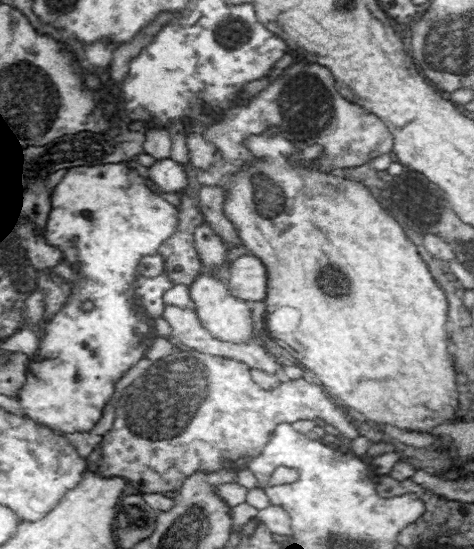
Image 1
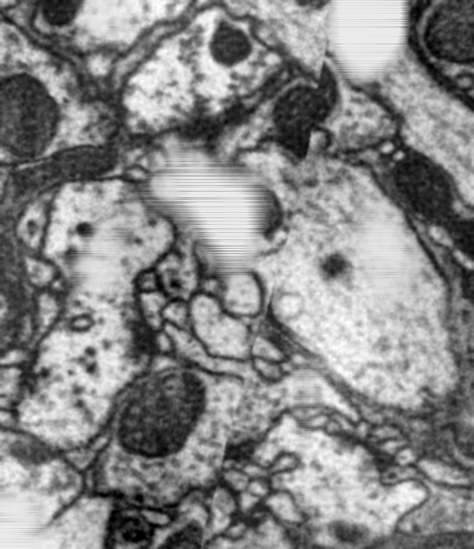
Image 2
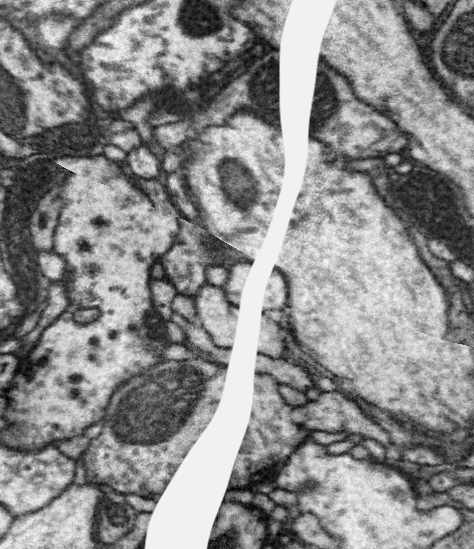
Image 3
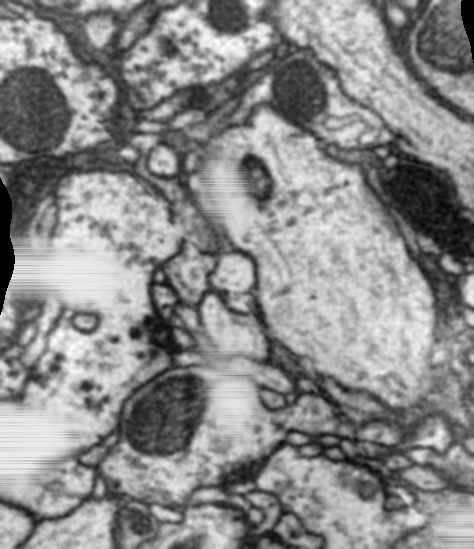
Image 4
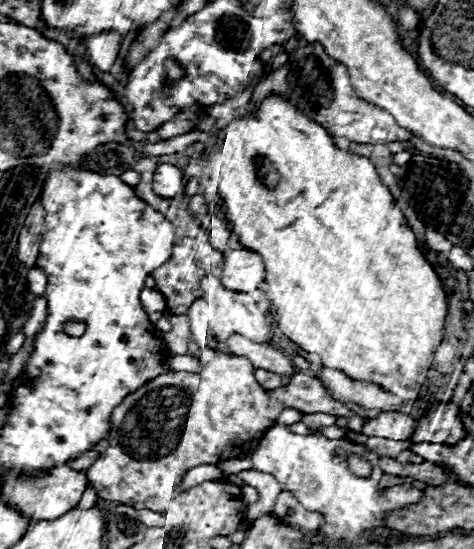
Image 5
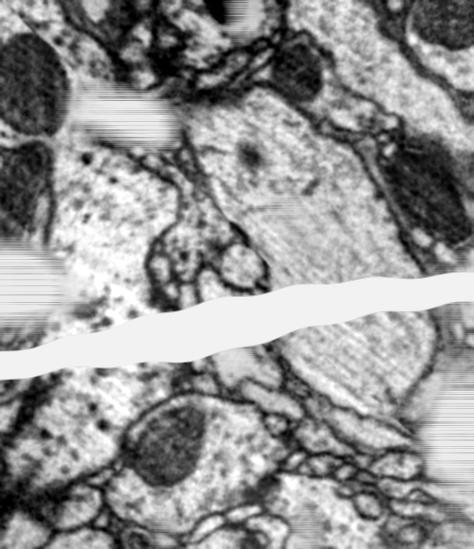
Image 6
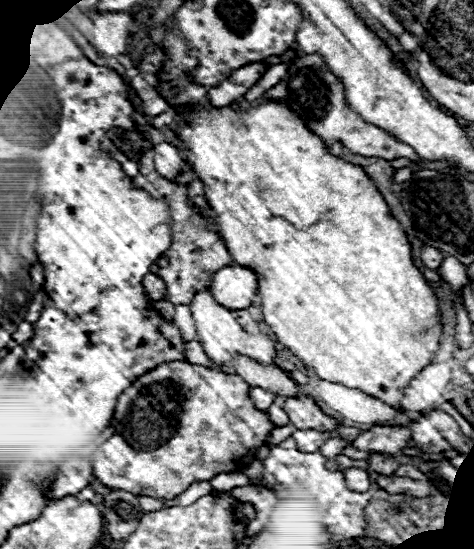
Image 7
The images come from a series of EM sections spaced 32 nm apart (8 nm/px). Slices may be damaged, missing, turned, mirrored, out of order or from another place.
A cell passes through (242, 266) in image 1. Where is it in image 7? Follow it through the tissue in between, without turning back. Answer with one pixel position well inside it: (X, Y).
(234, 288)

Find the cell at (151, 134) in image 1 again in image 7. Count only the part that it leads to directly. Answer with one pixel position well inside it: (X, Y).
(198, 252)

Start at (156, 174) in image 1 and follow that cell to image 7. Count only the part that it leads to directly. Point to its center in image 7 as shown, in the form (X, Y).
(169, 161)

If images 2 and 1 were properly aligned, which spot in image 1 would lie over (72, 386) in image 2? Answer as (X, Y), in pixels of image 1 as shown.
(75, 372)

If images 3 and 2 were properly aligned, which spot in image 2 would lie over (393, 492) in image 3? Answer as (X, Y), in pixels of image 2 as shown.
(360, 468)

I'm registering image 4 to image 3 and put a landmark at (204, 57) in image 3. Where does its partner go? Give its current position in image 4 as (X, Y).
(230, 58)

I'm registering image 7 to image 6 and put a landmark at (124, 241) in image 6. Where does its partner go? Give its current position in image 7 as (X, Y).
(118, 256)

